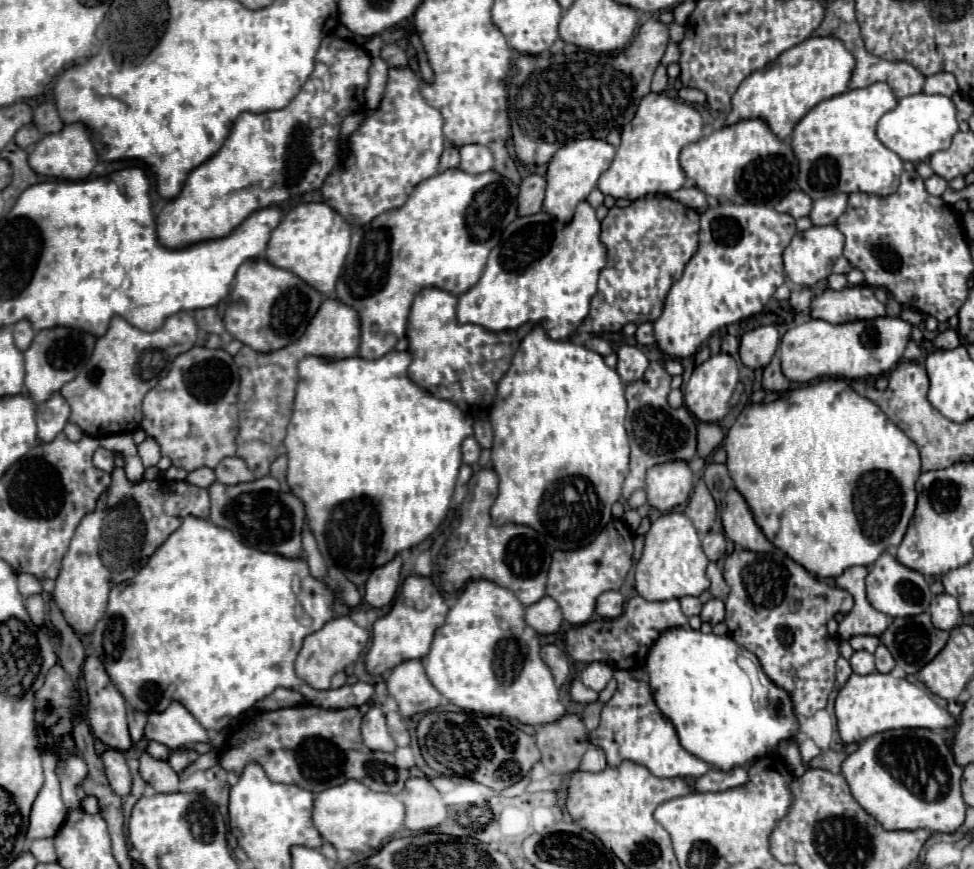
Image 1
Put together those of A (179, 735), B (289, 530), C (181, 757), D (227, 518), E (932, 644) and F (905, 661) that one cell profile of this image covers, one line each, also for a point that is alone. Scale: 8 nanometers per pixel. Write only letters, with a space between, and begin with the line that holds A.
A
B D
C
E F

